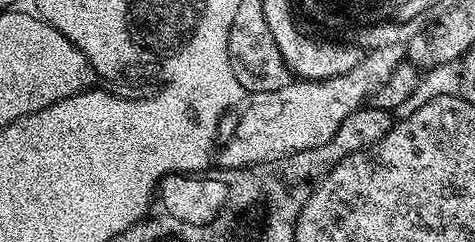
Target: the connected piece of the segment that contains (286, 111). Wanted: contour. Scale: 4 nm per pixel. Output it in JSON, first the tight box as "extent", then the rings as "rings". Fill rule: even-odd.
{"extent":[218,44,404,169],"rings":[[[390,44],[372,47],[368,52],[371,53],[369,53],[368,56],[364,55],[362,59],[360,59],[358,68],[356,68],[353,72],[345,72],[340,76],[331,76],[327,80],[304,80],[299,78],[289,86],[281,86],[281,90],[265,90],[264,92],[254,93],[254,95],[248,99],[251,101],[248,102],[247,109],[240,114],[239,121],[235,124],[235,133],[228,138],[227,145],[225,145],[223,149],[221,149],[222,147],[218,149],[218,167],[220,169],[251,167],[254,164],[267,163],[270,160],[286,160],[288,156],[296,152],[304,152],[305,150],[313,150],[317,146],[325,146],[325,142],[329,142],[329,138],[333,138],[333,134],[337,134],[337,130],[341,126],[341,122],[345,122],[345,118],[349,118],[349,114],[351,112],[355,112],[357,109],[364,107],[366,100],[363,99],[365,99],[366,96],[368,99],[368,97],[377,91],[380,84],[384,84],[384,82],[388,80],[390,76],[387,75],[387,68],[391,68],[391,64],[396,64],[395,60],[398,60],[401,64],[404,63],[404,59],[399,57],[399,48],[393,48]]]}

